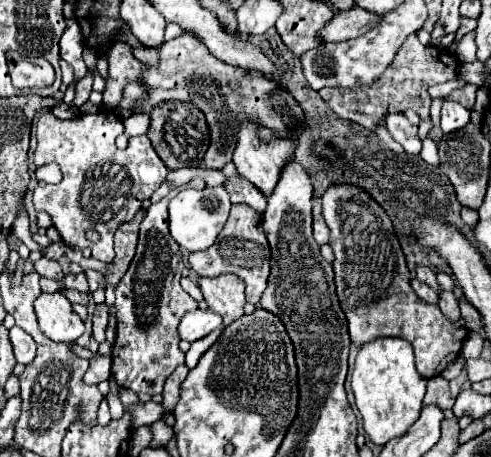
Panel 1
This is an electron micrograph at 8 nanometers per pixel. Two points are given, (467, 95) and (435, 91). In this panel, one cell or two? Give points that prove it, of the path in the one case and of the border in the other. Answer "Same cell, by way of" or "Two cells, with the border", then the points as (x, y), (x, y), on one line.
Two cells, with the border (445, 99), (448, 96), (450, 96), (450, 94), (454, 90), (462, 89), (464, 88), (464, 86), (467, 86), (467, 83)

